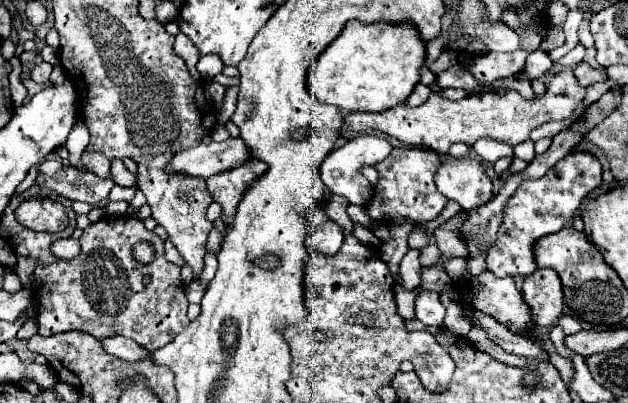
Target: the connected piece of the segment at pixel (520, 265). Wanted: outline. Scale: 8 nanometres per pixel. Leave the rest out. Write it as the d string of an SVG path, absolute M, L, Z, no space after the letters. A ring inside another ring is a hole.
M589 152L567 154L543 178L523 180L503 208L503 222L497 232L497 240L487 250L487 270L491 270L499 278L513 276L517 280L537 270L533 254L535 242L547 234L565 228L567 222L577 212L583 198L599 184L601 184L601 164Z

